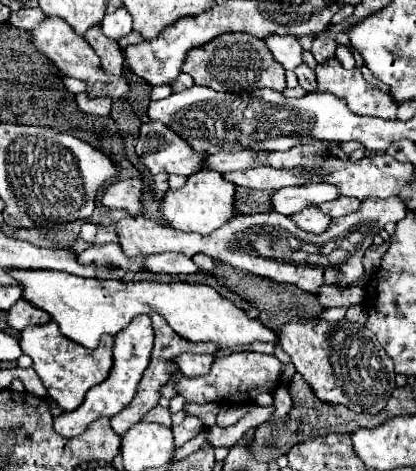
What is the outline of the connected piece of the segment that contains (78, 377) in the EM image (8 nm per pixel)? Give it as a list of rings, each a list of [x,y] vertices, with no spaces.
[[[51,321],[45,325],[35,325],[35,327],[27,327],[21,333],[21,349],[23,353],[27,353],[33,359],[33,369],[37,371],[37,375],[41,377],[49,397],[61,407],[61,411],[73,411],[79,407],[79,403],[83,403],[85,393],[99,385],[103,379],[107,379],[111,367],[113,367],[113,337],[111,335],[103,335],[99,347],[95,351],[69,341],[61,335],[59,327]]]

